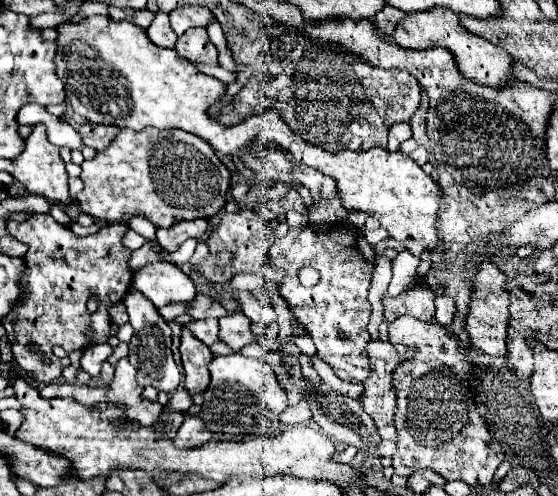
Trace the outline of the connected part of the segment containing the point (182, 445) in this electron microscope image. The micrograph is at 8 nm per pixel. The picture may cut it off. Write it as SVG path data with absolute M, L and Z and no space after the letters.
M184 416L184 424L176 432L174 446L180 450L190 450L190 448L202 446L210 438L212 434L208 432L208 428L204 428L202 420L196 420L196 416Z

